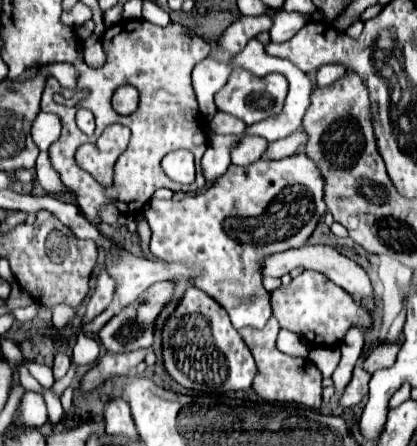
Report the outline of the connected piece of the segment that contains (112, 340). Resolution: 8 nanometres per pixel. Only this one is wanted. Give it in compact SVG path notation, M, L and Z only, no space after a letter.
M160 282L160 284L152 284L138 300L134 300L132 304L124 306L118 314L114 314L106 326L100 330L100 342L106 350L110 352L132 352L136 348L150 348L154 342L154 328L156 328L156 318L160 316L160 312L172 302L174 298L174 284L172 282Z

